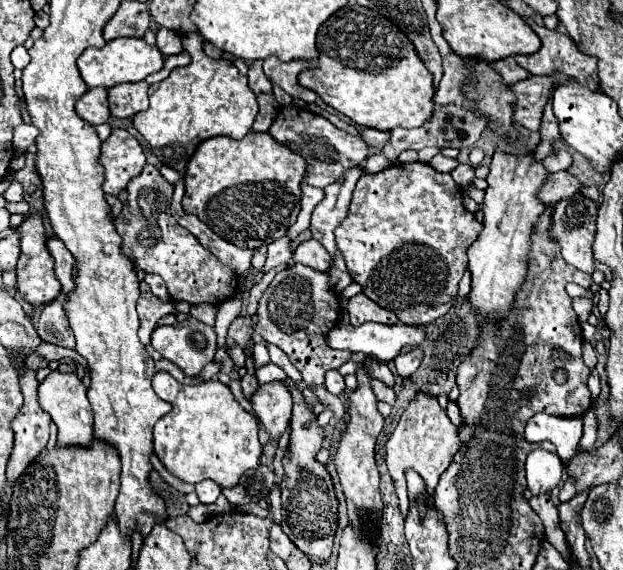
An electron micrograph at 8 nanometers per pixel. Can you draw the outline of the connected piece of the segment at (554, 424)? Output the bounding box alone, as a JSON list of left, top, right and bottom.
[525,415,583,463]

